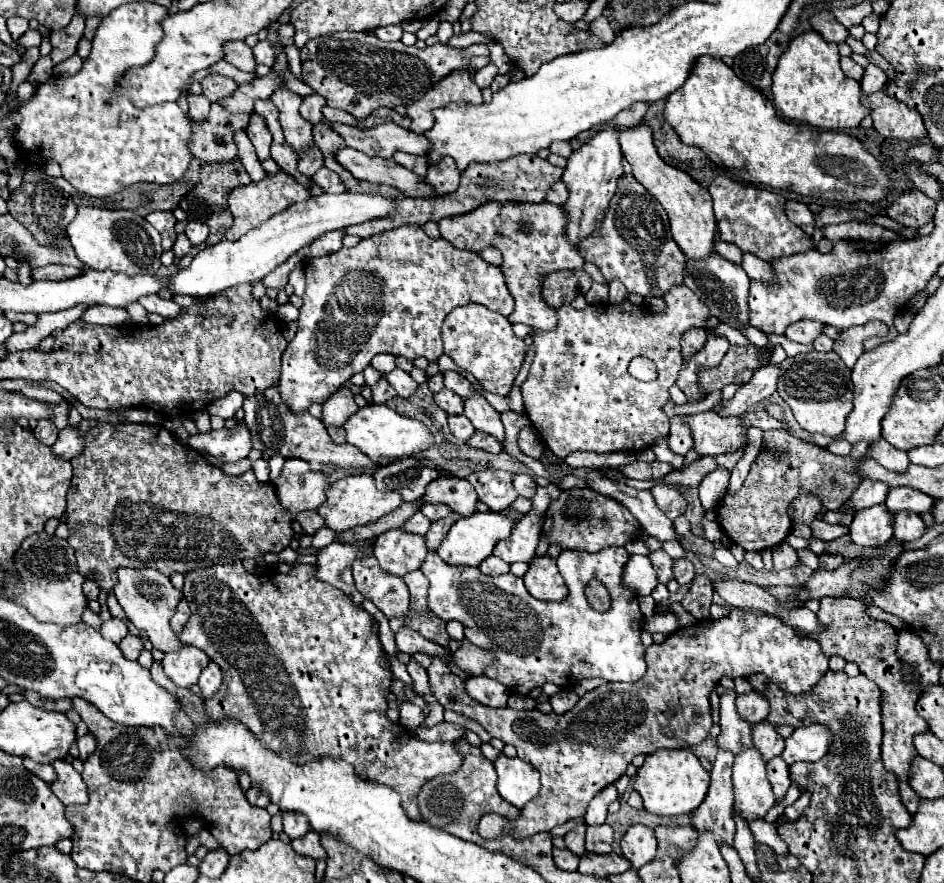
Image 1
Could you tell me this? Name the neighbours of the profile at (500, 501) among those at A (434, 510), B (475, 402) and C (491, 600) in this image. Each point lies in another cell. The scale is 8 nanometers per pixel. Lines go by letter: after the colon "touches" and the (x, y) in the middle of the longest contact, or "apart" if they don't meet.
A: apart
B: apart
C: apart

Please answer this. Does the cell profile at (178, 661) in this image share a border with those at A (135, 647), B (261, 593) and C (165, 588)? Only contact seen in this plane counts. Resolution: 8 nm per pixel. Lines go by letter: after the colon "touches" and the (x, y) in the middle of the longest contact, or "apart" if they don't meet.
A: apart
B: touches (199, 649)
C: touches (173, 649)

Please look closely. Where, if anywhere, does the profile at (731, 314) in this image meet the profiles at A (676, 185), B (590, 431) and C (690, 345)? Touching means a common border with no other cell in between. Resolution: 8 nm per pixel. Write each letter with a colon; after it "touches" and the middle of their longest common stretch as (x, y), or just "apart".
A: touches (700, 258)
B: touches (698, 297)
C: apart

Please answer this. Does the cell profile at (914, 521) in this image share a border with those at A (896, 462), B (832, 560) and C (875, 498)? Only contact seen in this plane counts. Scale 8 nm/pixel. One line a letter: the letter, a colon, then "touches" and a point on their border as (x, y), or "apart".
A: apart
B: apart
C: apart

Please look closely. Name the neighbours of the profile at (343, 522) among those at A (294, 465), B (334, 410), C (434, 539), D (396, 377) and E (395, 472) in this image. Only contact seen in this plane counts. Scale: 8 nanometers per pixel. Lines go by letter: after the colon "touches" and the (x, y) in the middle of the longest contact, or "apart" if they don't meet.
A: touches (325, 496)
B: apart
C: apart
D: apart
E: touches (386, 491)

